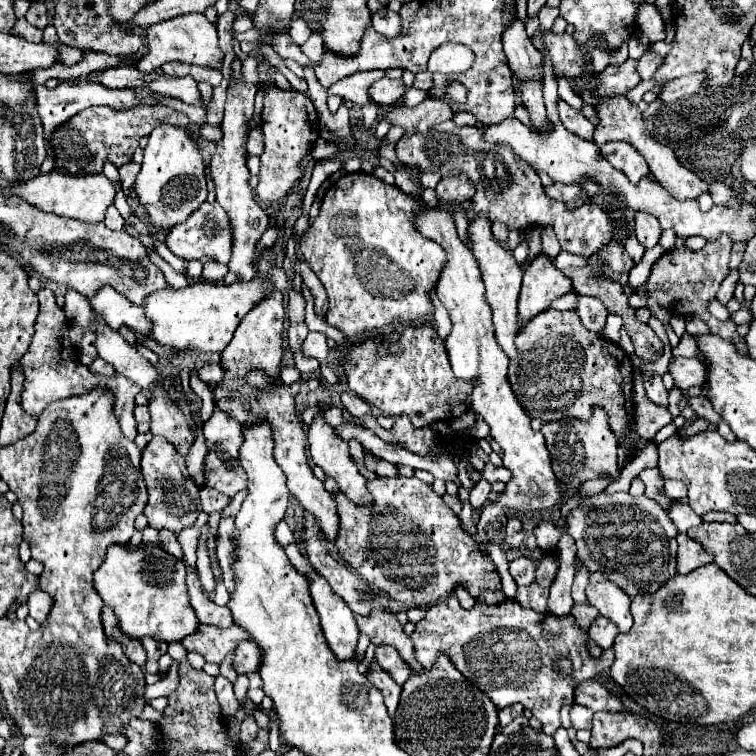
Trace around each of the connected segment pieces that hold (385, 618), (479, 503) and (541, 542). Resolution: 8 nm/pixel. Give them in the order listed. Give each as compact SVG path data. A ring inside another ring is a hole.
M375 607L367 617L355 615L355 619L357 619L359 631L365 633L373 645L395 647L413 671L421 671L419 661L415 661L415 657L413 657L413 643L409 641L401 623L397 621L397 617L391 611L387 611L383 607Z
M481 479L481 481L473 487L473 491L471 491L471 497L469 497L471 507L473 507L473 509L481 509L481 507L485 505L485 501L489 499L489 493L491 493L491 485L489 485L485 479Z
M541 521L535 529L533 529L535 537L537 537L537 545L543 549L543 551L553 551L557 547L557 541L561 537L561 529L555 527L553 523L547 523L547 521Z

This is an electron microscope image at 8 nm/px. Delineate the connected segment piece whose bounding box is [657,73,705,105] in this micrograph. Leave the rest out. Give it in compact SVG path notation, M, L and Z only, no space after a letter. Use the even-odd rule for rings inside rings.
M693 73L693 75L687 75L687 77L677 77L677 79L671 79L667 81L661 91L659 91L659 101L669 105L669 103L675 103L683 97L689 97L689 95L695 95L701 85L705 81L705 75L703 73Z

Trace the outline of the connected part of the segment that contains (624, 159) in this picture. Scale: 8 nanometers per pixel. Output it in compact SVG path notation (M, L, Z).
M607 141L601 145L601 153L615 169L621 169L629 181L639 181L643 175L649 175L649 167L641 153L625 141Z

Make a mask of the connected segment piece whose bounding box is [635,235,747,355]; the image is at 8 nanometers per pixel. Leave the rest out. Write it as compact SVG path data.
M722 235L717 241L709 241L699 251L691 251L691 249L667 251L653 263L651 275L649 275L647 283L637 287L635 293L639 297L653 297L653 299L657 299L657 303L663 309L667 309L671 315L679 315L679 317L685 317L685 319L697 317L697 319L705 321L713 335L717 335L717 337L721 337L725 341L731 341L741 355L747 355L747 345L745 345L745 339L737 333L737 325L735 323L721 323L721 321L717 321L709 313L709 309L707 309L709 303L715 299L715 293L717 293L721 281L729 273L731 245L733 245L733 241L729 241L727 235Z

